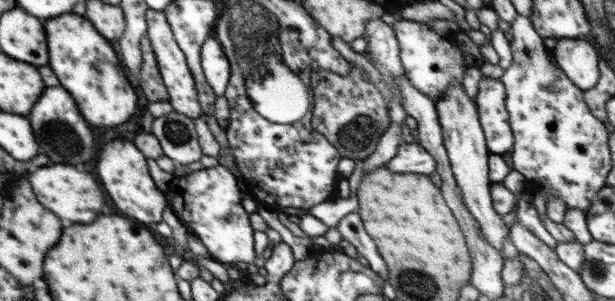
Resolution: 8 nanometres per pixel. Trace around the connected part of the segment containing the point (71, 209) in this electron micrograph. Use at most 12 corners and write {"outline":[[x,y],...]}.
{"outline":[[42,166],[26,180],[62,220],[90,224],[104,194],[90,172]]}

